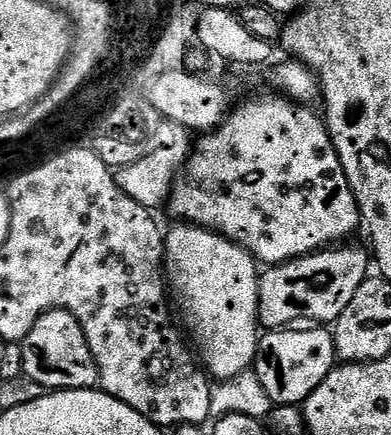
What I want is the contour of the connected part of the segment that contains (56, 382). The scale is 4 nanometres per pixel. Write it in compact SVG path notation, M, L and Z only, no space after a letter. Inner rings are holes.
M60 308L41 314L22 340L23 375L33 378L45 390L91 390L98 385L97 362L89 350L81 322Z

